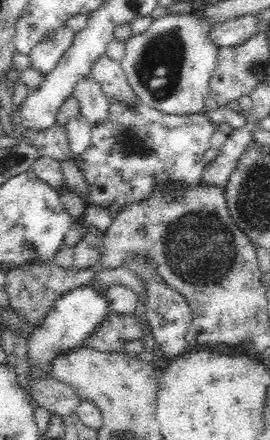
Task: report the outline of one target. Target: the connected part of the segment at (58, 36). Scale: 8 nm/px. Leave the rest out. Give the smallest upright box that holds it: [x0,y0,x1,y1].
[28,26,76,74]

